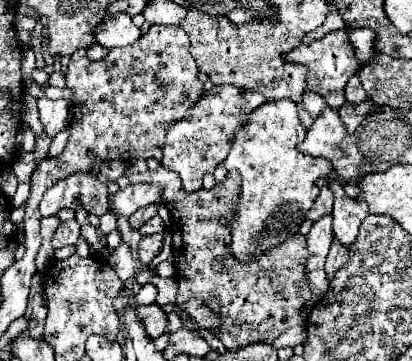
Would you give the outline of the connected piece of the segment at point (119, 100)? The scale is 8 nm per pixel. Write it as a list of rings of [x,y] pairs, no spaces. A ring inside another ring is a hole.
[[[156,25],[156,29],[152,27],[150,35],[136,41],[136,45],[110,49],[104,61],[90,61],[86,49],[78,49],[66,71],[66,87],[74,93],[70,139],[62,155],[44,159],[32,175],[24,217],[24,229],[28,229],[28,233],[36,233],[36,213],[40,213],[38,203],[44,191],[72,173],[90,171],[94,155],[100,161],[150,157],[160,161],[166,131],[180,121],[204,93],[198,67],[188,51],[188,37],[180,27],[168,27],[166,39],[166,29],[162,25]]]

